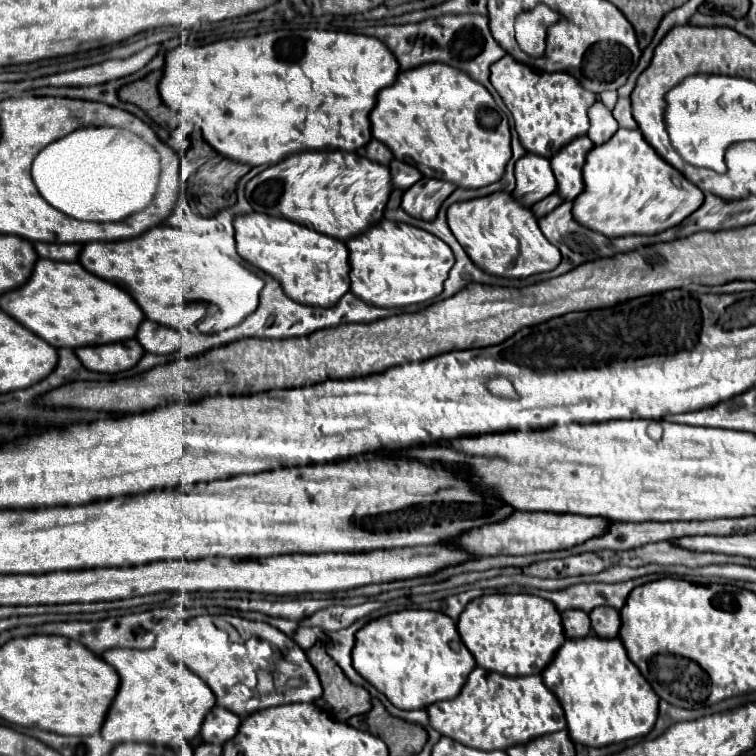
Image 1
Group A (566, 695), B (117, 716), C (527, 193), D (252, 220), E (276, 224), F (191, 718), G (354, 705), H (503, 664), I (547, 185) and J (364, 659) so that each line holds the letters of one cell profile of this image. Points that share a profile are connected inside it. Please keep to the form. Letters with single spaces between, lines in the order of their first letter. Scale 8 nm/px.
A
B F
C I
D E
G
H
J

